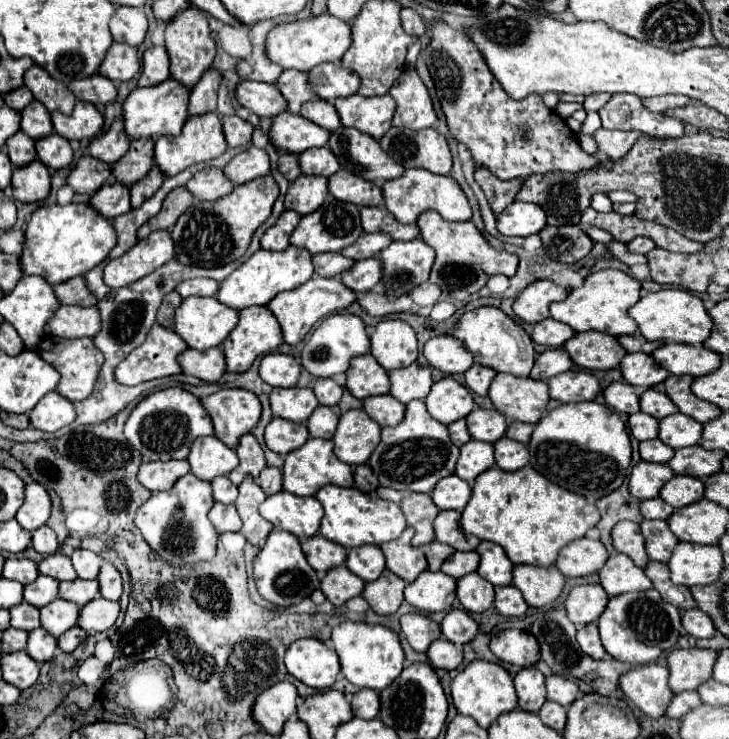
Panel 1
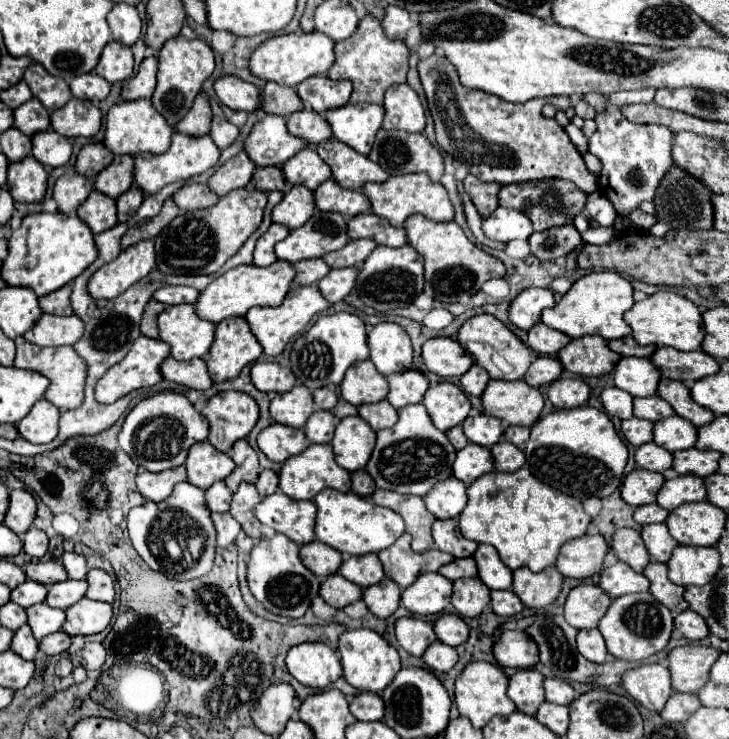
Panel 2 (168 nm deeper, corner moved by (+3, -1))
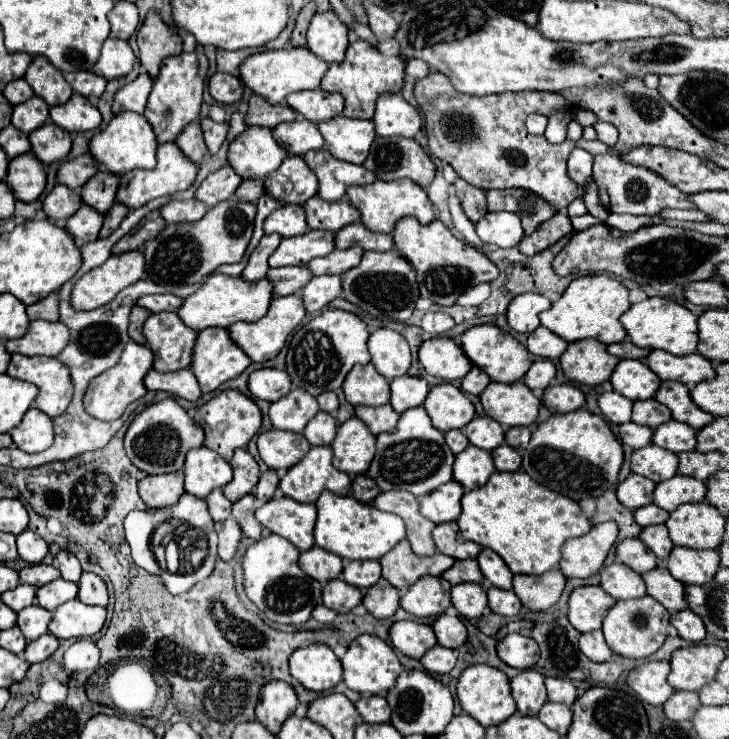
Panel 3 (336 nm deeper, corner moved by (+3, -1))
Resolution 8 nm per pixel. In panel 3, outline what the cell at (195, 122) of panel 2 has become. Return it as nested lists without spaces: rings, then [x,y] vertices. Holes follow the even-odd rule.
[[[193,122],[189,124],[181,136],[175,140],[175,144],[181,148],[181,152],[193,162],[193,164],[201,164],[207,148],[205,148],[205,140],[201,136],[201,128],[199,128],[199,122]]]

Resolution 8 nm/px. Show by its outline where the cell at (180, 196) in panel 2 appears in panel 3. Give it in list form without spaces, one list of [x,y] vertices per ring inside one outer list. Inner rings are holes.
[[[187,200],[187,202],[169,202],[161,208],[161,216],[167,224],[177,224],[177,222],[197,222],[203,218],[207,212],[207,206],[201,204],[199,200]]]

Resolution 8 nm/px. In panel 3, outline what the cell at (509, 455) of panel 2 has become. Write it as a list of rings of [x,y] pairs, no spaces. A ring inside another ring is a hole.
[[[501,444],[491,454],[495,460],[495,468],[499,472],[515,472],[521,466],[521,456],[517,454],[515,448],[509,448],[509,444]]]

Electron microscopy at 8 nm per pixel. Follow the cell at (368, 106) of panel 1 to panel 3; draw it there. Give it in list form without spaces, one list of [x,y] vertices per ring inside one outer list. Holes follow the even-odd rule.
[[[345,116],[321,122],[319,132],[325,140],[325,148],[337,160],[351,164],[365,162],[375,138],[375,128],[371,120],[349,120]]]

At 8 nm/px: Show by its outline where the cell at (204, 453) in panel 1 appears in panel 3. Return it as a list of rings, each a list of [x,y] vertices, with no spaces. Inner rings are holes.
[[[197,448],[185,458],[185,492],[205,498],[211,490],[231,482],[231,466],[209,448]]]

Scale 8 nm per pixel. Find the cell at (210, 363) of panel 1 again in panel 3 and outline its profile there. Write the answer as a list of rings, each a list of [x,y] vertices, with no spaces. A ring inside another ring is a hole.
[[[185,368],[181,372],[167,372],[167,374],[149,370],[143,384],[147,390],[169,392],[173,396],[179,396],[179,398],[185,398],[191,402],[195,402],[201,396],[201,390],[197,388],[197,380],[193,380],[193,374],[189,372],[189,368]]]

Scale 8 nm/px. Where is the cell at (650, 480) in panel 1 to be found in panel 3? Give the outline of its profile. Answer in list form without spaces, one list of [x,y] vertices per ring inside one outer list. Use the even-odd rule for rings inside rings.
[[[631,474],[617,486],[617,498],[625,508],[637,510],[653,502],[653,490],[655,490],[655,484],[649,478]]]

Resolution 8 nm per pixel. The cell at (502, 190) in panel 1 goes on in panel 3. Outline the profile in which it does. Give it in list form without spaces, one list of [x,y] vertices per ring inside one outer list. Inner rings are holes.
[[[457,178],[455,180],[455,194],[461,200],[461,208],[465,216],[475,224],[479,222],[487,212],[485,212],[485,190],[473,188],[471,184],[465,184],[465,180]]]

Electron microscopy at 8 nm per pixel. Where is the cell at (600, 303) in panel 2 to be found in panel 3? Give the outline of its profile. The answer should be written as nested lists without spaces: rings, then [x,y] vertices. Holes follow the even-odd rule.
[[[589,274],[575,278],[569,284],[569,288],[561,294],[561,298],[539,316],[539,320],[545,328],[549,328],[553,334],[561,336],[567,342],[595,338],[603,344],[615,344],[627,338],[627,332],[621,326],[619,316],[629,306],[629,290],[621,282],[609,278],[607,274]]]

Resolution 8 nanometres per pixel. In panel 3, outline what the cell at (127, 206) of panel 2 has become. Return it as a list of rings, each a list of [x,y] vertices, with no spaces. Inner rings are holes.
[[[115,204],[115,206],[105,214],[105,222],[103,222],[103,228],[101,228],[101,232],[99,232],[99,238],[109,236],[109,234],[121,224],[121,220],[127,216],[127,212],[129,212],[129,208],[121,208],[119,204]]]

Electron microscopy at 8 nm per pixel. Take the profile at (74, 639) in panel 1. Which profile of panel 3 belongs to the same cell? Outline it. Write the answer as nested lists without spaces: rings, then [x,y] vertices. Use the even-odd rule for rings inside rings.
[[[45,634],[45,636],[39,636],[37,640],[27,644],[23,658],[29,664],[39,664],[39,662],[47,660],[57,648],[59,648],[59,640],[53,634]]]

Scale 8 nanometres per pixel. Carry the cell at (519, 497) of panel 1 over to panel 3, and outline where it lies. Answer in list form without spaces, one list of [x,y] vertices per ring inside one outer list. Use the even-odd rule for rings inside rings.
[[[493,472],[485,486],[465,492],[461,498],[461,516],[457,520],[461,536],[477,542],[483,548],[497,552],[513,574],[545,574],[557,568],[561,560],[561,546],[569,538],[585,536],[591,524],[579,504],[537,484],[527,472]]]

